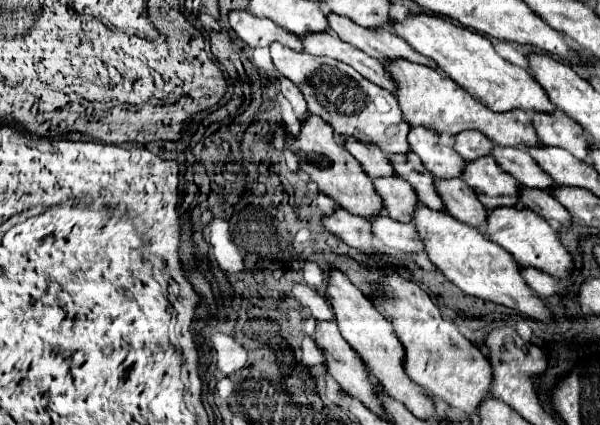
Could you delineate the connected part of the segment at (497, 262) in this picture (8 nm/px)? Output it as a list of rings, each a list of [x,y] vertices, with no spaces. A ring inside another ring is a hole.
[[[415,205],[411,225],[417,229],[425,253],[429,255],[429,261],[459,289],[463,289],[469,295],[489,299],[493,303],[505,305],[521,315],[537,317],[541,321],[549,321],[551,313],[543,305],[543,301],[527,287],[525,279],[519,273],[517,263],[513,257],[501,249],[501,245],[489,241],[479,229],[473,229],[471,225],[465,225],[451,217],[445,209],[435,211],[425,205]]]

